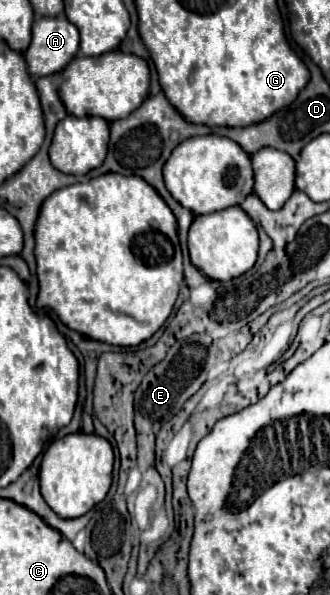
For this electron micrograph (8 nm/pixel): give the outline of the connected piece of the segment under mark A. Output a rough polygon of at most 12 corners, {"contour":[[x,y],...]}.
{"contour":[[38,18],[24,52],[32,76],[60,72],[78,54],[78,28]]}

